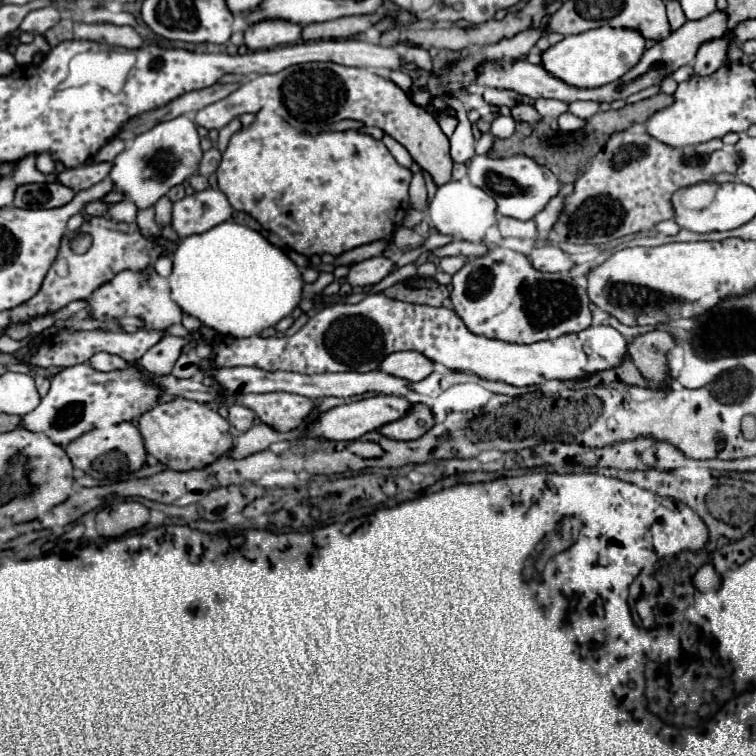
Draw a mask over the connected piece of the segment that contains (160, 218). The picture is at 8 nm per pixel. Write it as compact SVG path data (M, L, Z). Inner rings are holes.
M166 195L160 197L160 201L154 205L154 209L156 209L156 223L158 225L170 223L170 217L172 217L172 201Z

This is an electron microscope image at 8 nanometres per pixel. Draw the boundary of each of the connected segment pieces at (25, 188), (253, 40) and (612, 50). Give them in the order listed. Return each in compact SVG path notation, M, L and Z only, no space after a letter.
M26 183L14 193L14 207L52 209L62 207L74 197L74 191L62 183Z
M256 21L256 25L248 25L244 31L244 43L250 51L270 49L274 45L294 43L300 39L302 27L290 21Z
M598 27L578 35L566 35L560 43L548 47L542 53L542 67L554 77L562 79L566 85L578 89L598 89L630 71L640 61L644 43L646 39L638 31Z

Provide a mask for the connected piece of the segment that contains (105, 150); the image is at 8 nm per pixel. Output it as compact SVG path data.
M114 137L112 141L108 141L96 155L94 161L112 161L112 157L116 157L116 153L122 153L126 149L126 143L120 141L118 137Z

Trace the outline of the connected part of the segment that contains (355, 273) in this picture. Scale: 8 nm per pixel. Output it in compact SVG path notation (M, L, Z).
M370 257L368 261L360 261L356 265L350 267L350 273L346 277L346 281L356 287L366 287L366 285L374 285L378 281L382 281L390 271L394 269L392 261L386 257Z

